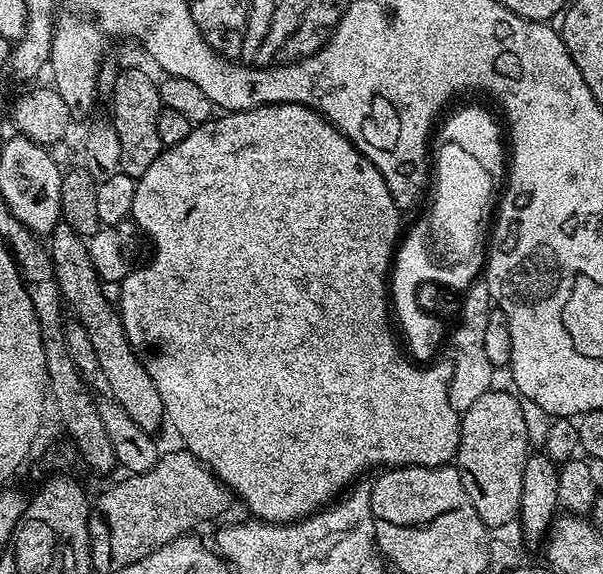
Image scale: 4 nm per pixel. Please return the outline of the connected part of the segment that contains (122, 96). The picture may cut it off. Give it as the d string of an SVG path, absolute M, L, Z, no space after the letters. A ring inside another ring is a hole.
M130 67L127 71L119 70L114 95L108 106L114 114L112 122L120 137L120 172L123 176L127 175L130 181L136 181L144 173L148 173L148 165L152 165L152 161L156 161L156 157L164 149L156 130L156 121L163 109L156 79L138 67Z

